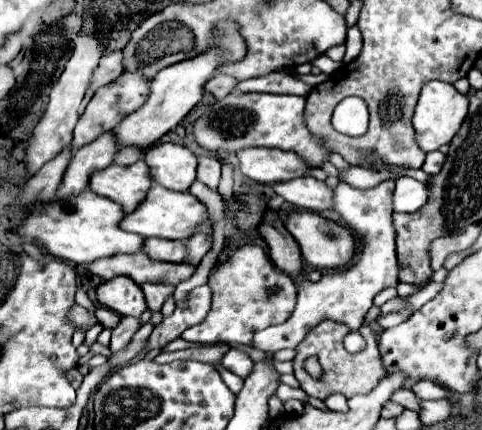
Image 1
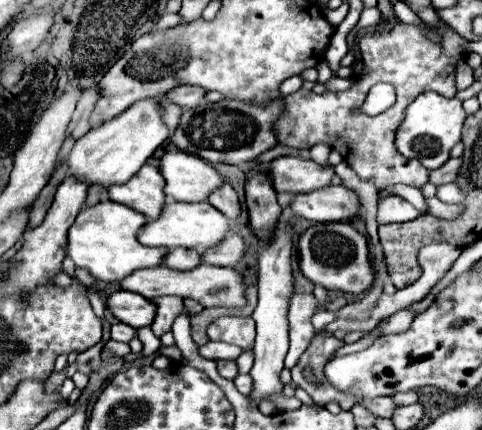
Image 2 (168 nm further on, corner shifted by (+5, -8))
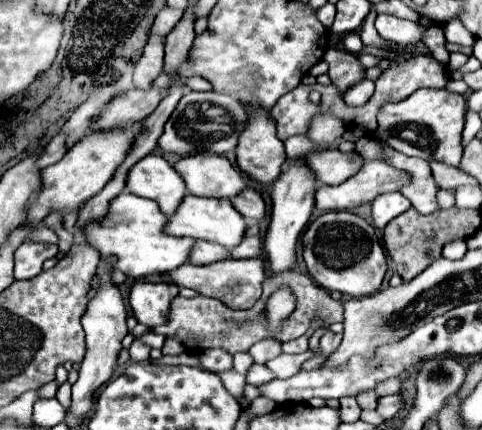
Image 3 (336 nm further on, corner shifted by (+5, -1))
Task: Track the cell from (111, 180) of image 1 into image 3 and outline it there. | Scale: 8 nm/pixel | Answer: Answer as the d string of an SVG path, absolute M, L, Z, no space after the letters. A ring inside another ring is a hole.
M146 155L130 173L126 187L130 193L152 199L166 215L174 215L186 195L186 183L180 173L160 155Z

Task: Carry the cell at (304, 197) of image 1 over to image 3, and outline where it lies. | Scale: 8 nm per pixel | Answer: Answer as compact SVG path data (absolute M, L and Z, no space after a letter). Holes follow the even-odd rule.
M366 161L364 167L354 175L350 177L348 181L340 183L340 185L322 185L318 191L316 191L316 209L320 211L350 211L354 207L360 207L362 203L372 203L378 195L382 193L390 193L390 191L400 191L404 185L408 185L410 181L410 175L400 171L400 169L392 169L392 165L384 163L384 161Z

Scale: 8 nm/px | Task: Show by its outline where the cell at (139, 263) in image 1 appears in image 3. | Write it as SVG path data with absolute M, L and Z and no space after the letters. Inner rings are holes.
M228 259L228 261L216 261L206 267L196 267L186 263L180 269L176 269L176 273L168 275L178 287L188 287L206 297L216 297L232 309L250 309L262 295L262 283L268 277L262 259Z

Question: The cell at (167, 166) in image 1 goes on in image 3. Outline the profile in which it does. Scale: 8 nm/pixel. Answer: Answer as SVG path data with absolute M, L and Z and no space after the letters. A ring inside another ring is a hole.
M198 153L192 157L182 157L174 167L178 173L182 173L192 195L236 197L248 189L242 173L234 169L224 155Z

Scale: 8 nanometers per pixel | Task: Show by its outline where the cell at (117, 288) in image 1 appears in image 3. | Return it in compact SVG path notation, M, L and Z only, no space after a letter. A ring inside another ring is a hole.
M138 281L130 291L130 307L138 323L154 329L168 321L168 311L172 299L178 295L180 287L174 283L148 283Z

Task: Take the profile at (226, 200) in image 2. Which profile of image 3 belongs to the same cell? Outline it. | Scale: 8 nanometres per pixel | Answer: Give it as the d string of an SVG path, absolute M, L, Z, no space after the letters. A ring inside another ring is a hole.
M248 189L246 193L242 193L240 197L232 197L230 199L232 205L236 205L236 209L248 219L248 221L262 221L266 215L266 205L264 199L258 191Z

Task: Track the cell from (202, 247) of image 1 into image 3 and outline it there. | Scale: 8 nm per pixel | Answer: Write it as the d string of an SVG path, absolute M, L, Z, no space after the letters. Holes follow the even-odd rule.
M252 225L248 227L248 233L244 235L244 241L232 249L232 257L236 259L250 259L262 255L262 239L260 239L260 227Z

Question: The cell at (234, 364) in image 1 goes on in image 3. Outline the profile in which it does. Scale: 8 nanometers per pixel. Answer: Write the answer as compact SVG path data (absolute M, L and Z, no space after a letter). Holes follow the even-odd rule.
M206 349L206 351L202 351L200 363L204 369L208 369L212 373L224 373L224 371L232 369L232 355L226 353L224 349Z

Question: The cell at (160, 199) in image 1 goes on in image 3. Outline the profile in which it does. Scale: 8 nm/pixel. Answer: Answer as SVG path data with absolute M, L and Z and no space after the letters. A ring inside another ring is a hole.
M186 195L178 213L174 213L166 225L166 233L176 237L194 237L204 239L212 243L220 243L228 249L240 245L244 233L246 233L246 221L244 217L234 209L234 205L228 199L216 199L216 197L196 197Z

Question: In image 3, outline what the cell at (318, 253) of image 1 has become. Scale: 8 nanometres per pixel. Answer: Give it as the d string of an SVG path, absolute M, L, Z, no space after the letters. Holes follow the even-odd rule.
M328 211L316 217L302 235L302 255L312 279L328 289L348 297L372 295L380 289L388 271L384 247L370 223L350 211Z

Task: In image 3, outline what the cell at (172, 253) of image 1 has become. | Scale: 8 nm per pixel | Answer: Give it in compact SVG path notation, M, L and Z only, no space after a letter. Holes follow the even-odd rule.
M196 241L194 249L192 249L192 257L190 263L194 265L210 265L222 259L230 259L230 251L222 245L210 243L210 241Z

